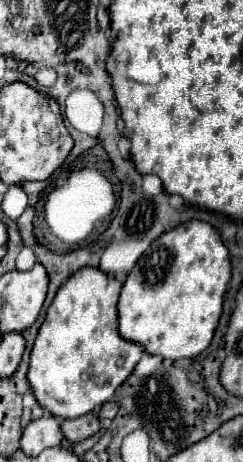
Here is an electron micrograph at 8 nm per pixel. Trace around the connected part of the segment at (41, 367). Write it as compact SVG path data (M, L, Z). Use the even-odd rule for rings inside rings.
M83 267L69 277L69 281L57 291L51 307L47 309L45 321L39 327L39 335L31 351L27 379L39 405L51 415L73 419L85 413L97 413L103 403L111 401L115 389L125 383L137 361L143 357L145 349L141 349L141 345L135 341L123 341L121 333L117 333L117 299L121 285L121 281L109 277L99 267Z

